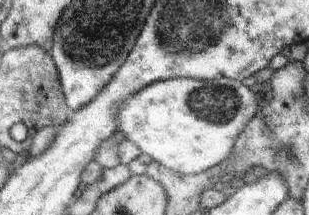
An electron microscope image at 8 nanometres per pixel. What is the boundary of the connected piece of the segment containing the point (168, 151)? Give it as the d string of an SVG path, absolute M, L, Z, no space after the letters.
M176 77L154 81L127 96L118 109L117 130L158 164L180 174L193 175L229 157L237 136L255 111L255 95L241 82L227 78L203 81Z

